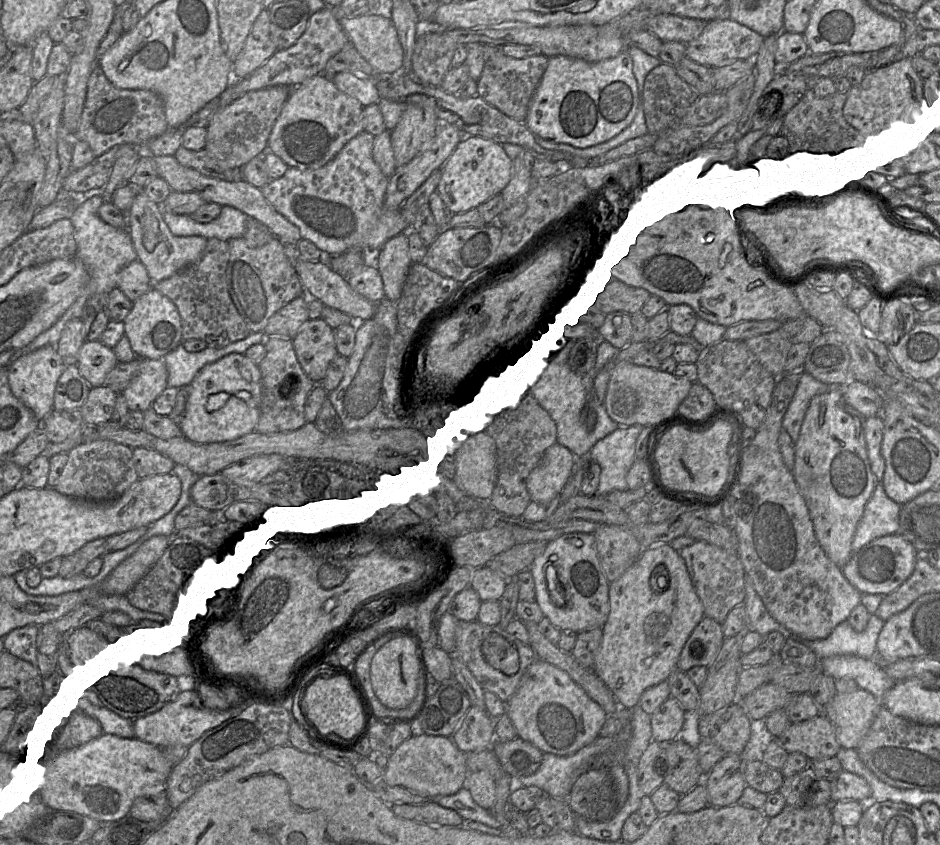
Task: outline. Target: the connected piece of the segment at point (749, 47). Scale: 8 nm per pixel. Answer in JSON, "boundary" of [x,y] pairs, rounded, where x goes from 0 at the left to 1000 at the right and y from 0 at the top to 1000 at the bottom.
{"boundary":[[[777,22],[753,25],[748,38],[729,52],[729,67],[753,79],[770,79],[785,72],[801,71],[812,52],[813,44]]]}

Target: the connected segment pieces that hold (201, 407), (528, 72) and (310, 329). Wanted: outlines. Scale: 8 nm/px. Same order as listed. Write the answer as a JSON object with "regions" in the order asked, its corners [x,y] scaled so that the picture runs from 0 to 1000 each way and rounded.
{"regions":[[[[245,419],[218,432],[198,458],[198,491],[191,503],[195,516],[209,527],[252,521],[273,510],[279,478],[279,438],[262,421]]],[[[514,54],[515,79],[507,96],[507,112],[535,135],[559,144],[564,120],[581,83],[583,67],[567,65],[559,69],[538,66],[532,56]]],[[[343,376],[329,378],[311,405],[324,441],[335,456],[340,456],[352,427],[360,420],[356,391]]]]}

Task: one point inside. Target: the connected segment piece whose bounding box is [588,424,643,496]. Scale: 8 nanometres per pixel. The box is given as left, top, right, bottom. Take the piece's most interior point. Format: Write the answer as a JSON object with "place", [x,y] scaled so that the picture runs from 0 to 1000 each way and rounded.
{"place":[654,536]}

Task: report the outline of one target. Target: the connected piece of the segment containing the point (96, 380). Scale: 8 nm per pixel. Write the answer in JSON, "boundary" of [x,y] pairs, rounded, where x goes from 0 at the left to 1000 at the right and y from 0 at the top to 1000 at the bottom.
{"boundary":[[[90,404],[83,419],[83,437],[96,458],[111,456],[114,443],[126,430],[120,413],[106,404]]]}

